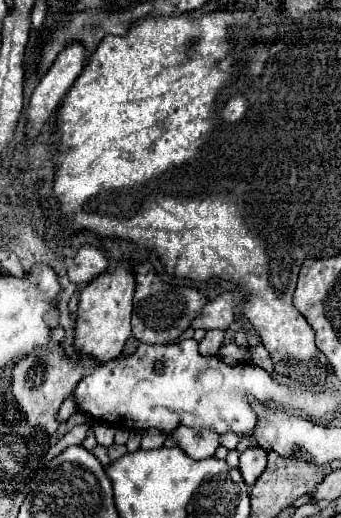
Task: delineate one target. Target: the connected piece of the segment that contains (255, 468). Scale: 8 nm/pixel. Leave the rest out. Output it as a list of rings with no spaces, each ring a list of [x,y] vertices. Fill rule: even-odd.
[[[248,447],[242,455],[240,455],[240,471],[242,477],[246,481],[248,487],[252,487],[258,479],[258,475],[264,473],[266,467],[266,451],[262,447]]]

